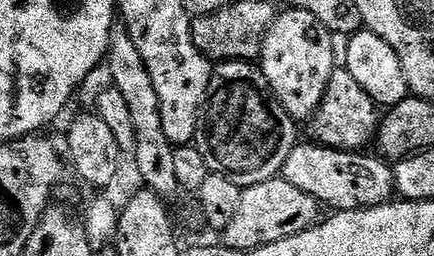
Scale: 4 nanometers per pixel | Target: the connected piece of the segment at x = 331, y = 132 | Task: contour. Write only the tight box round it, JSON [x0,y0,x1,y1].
[309,66,381,151]

